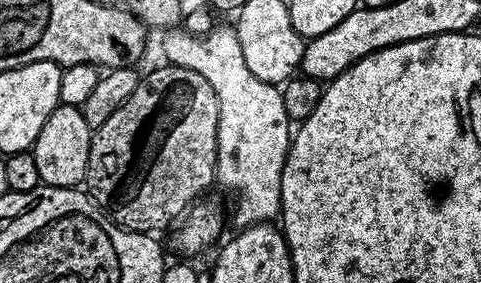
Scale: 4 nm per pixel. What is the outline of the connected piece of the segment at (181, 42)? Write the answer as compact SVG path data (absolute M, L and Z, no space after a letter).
M215 26L214 30L210 31L207 35L189 35L185 29L170 29L165 32L165 35L165 62L176 67L187 67L196 73L200 73L200 77L204 77L204 81L208 81L208 85L212 85L212 93L216 93L218 98L218 174L216 176L216 183L219 188L222 186L224 190L238 195L234 199L234 219L238 222L237 226L239 228L253 227L255 223L277 220L282 210L282 198L280 197L282 170L286 164L286 155L290 152L290 144L292 142L292 120L288 117L288 113L284 113L284 101L282 100L281 90L275 84L260 81L260 77L256 77L256 73L252 73L252 69L248 69L248 65L244 65L244 53L240 50L238 33L233 26Z

